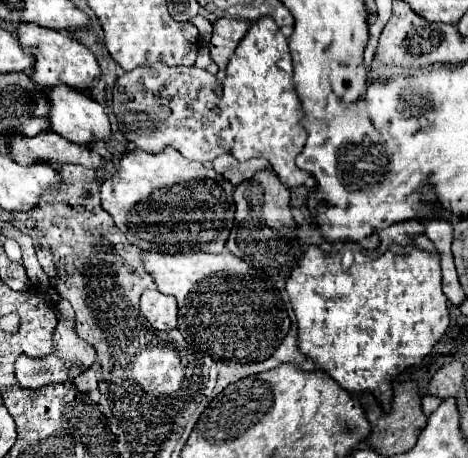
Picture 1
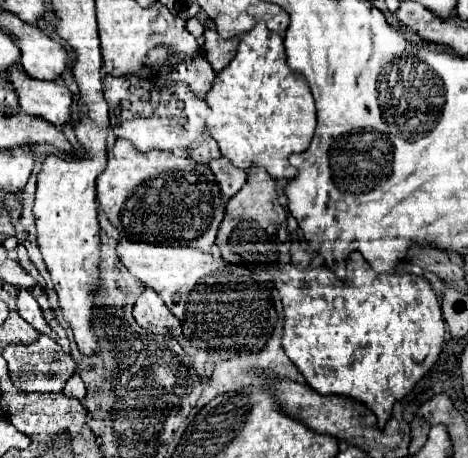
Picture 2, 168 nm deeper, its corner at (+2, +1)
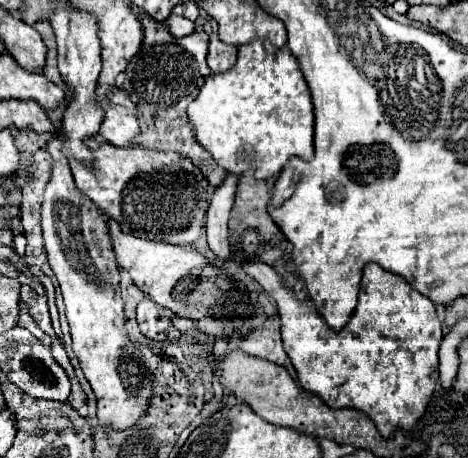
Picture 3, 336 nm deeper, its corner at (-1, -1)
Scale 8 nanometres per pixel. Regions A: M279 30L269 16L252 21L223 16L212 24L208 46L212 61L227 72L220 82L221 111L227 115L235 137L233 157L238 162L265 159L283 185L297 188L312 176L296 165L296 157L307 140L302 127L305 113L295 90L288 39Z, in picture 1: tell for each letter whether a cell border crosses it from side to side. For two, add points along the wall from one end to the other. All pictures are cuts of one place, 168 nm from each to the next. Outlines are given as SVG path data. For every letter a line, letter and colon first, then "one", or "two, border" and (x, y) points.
A: two, border (251, 21), (246, 33), (234, 48), (234, 54), (224, 69)

